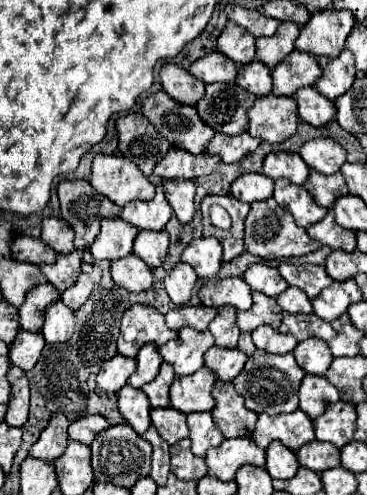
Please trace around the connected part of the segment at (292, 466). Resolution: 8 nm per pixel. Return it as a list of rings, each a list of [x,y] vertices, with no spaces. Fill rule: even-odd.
[[[272,441],[266,449],[266,471],[272,479],[292,479],[298,471],[296,455],[280,441]]]

